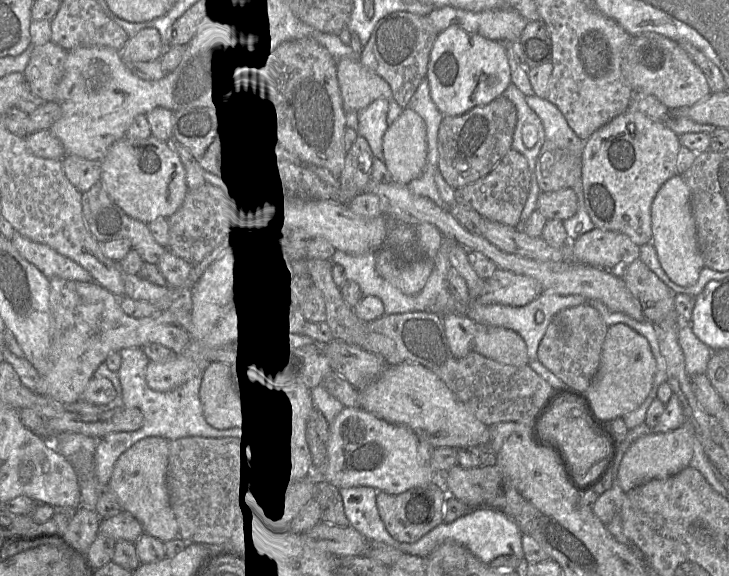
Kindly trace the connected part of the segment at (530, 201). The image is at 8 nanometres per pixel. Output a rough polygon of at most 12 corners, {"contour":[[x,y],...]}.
{"contour":[[514,84],[503,96],[517,109],[512,149],[526,158],[530,192],[520,217],[536,210],[541,193],[535,170],[545,141],[539,117]]}

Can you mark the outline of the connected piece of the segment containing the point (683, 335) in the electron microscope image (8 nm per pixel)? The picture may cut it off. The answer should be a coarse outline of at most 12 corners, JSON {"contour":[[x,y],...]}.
{"contour":[[690,323],[678,339],[688,375],[706,373],[713,350],[698,339]]}

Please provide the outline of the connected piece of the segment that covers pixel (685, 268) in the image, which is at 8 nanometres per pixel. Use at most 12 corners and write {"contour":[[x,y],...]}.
{"contour":[[682,175],[651,205],[651,244],[666,275],[693,286],[704,263]]}

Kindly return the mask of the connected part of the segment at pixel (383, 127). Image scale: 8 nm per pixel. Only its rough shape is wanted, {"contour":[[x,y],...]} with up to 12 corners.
{"contour":[[376,99],[358,113],[359,136],[382,158],[389,101]]}

